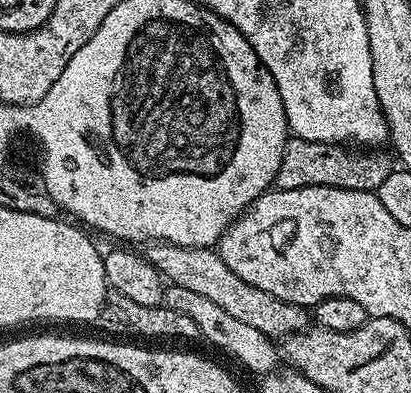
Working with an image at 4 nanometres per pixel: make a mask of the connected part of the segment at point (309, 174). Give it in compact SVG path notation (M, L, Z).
M296 138L286 140L281 165L277 171L276 187L295 190L306 188L309 184L322 184L332 188L350 188L351 190L377 189L381 181L385 179L386 165L381 165L381 160L377 156L356 156L355 153L347 151L353 150Z

